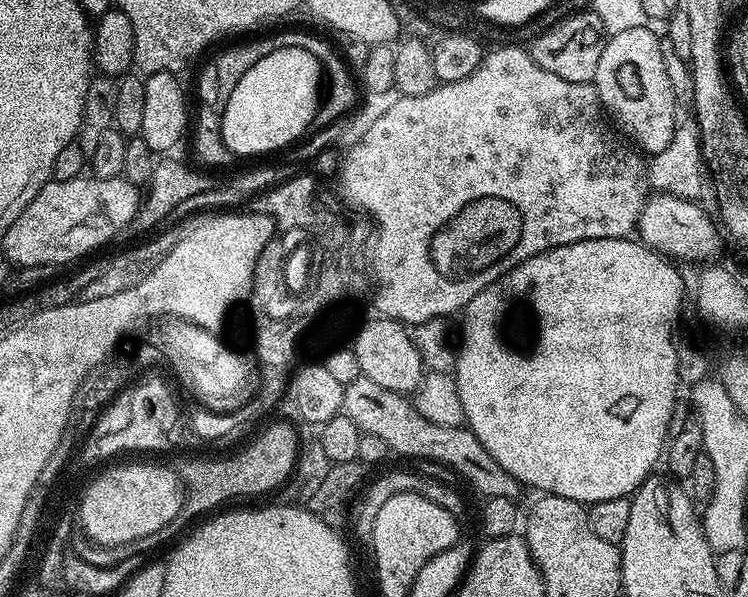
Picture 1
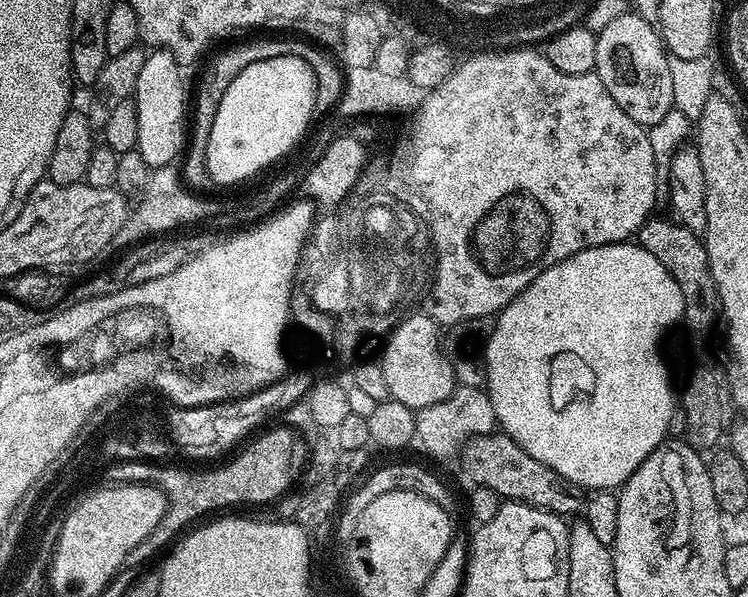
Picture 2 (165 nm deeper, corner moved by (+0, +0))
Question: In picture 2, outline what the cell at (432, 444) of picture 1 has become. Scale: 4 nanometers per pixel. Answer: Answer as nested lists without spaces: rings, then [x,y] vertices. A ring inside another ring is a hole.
[[[499,430],[469,440],[459,453],[458,460],[464,463],[464,472],[473,480],[473,485],[494,490],[505,501],[516,500],[519,504],[546,509],[565,518],[581,509],[582,500],[579,500],[576,496],[578,494],[567,480],[550,467],[543,466],[538,458],[530,458],[530,454],[526,454],[518,442]]]

